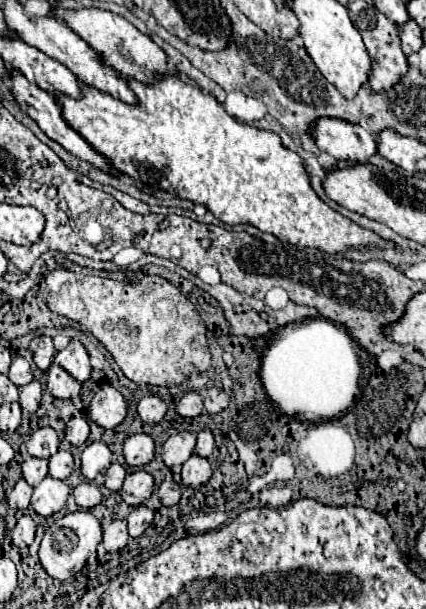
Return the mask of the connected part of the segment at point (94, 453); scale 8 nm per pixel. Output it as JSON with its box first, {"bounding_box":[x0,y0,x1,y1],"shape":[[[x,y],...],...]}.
{"bounding_box":[82,442,112,480],"shape":[[[92,442],[82,452],[82,474],[88,480],[94,480],[98,474],[104,474],[112,464],[112,452],[104,442]]]}

